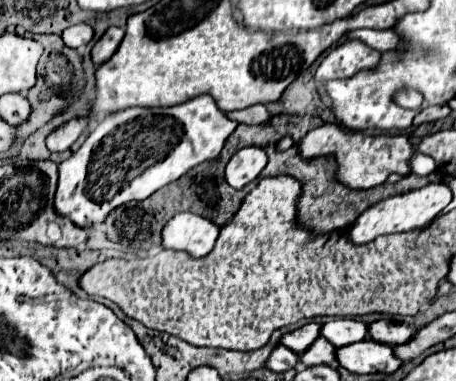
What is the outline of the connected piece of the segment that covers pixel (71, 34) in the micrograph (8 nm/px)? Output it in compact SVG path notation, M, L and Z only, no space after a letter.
M79 23L79 25L67 27L61 37L67 47L79 47L79 45L87 45L91 41L93 29L87 23Z

